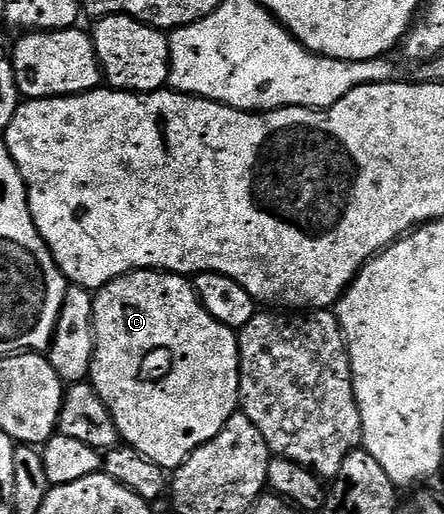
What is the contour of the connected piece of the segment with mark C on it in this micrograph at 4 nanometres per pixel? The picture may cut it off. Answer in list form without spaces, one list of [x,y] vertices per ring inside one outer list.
[[[136,269],[133,273],[125,273],[123,277],[117,277],[115,281],[110,281],[103,289],[94,293],[94,358],[88,381],[98,392],[100,399],[104,399],[118,428],[119,438],[136,451],[140,451],[140,455],[144,455],[152,463],[156,463],[167,471],[173,471],[186,462],[188,455],[192,455],[192,451],[196,451],[204,443],[208,443],[216,435],[220,435],[220,431],[226,426],[232,414],[239,412],[238,333],[224,323],[212,319],[212,315],[208,315],[193,284],[183,274],[163,273],[157,269]]]

